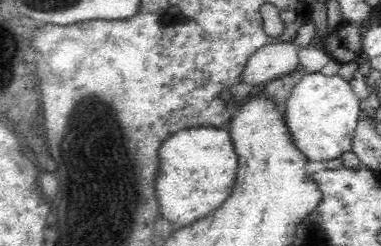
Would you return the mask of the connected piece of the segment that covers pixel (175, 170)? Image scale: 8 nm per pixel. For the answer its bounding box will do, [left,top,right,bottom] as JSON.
[157,127,239,229]

